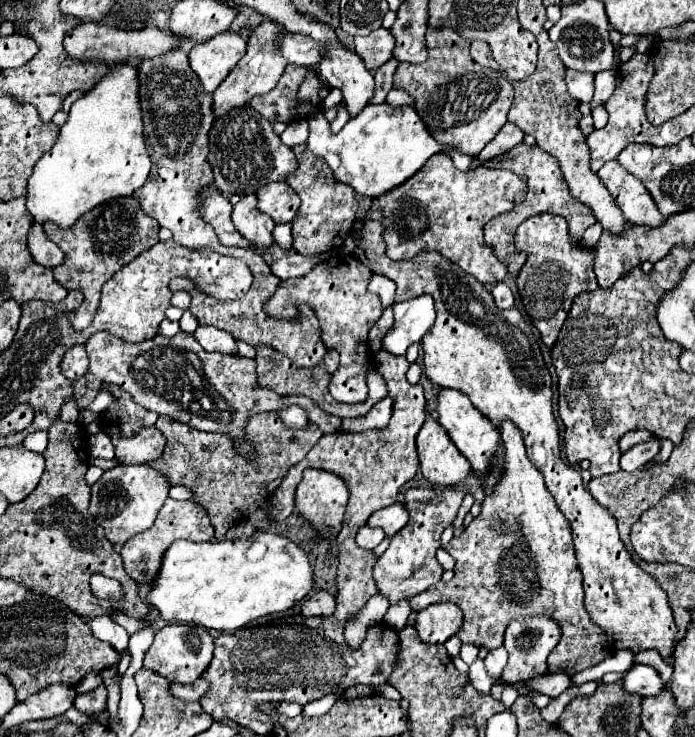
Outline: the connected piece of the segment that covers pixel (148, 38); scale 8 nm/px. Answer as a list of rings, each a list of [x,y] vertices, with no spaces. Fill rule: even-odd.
[[[81,22],[75,30],[67,32],[63,46],[65,52],[71,58],[77,60],[101,60],[105,64],[115,64],[115,62],[123,62],[125,58],[135,58],[135,60],[143,60],[143,58],[155,58],[159,54],[169,52],[171,48],[179,46],[181,38],[163,32],[155,26],[147,26],[143,30],[119,30],[119,28],[105,26],[105,24],[95,24],[95,22]]]

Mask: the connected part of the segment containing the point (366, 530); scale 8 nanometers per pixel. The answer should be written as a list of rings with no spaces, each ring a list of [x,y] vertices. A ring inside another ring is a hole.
[[[363,526],[359,532],[357,532],[357,544],[365,550],[373,550],[381,540],[385,538],[385,534],[379,530],[379,528],[369,528],[369,526]]]

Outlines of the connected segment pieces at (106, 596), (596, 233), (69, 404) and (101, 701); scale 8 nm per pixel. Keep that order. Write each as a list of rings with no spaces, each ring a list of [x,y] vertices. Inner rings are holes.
[[[93,574],[91,580],[91,592],[97,600],[109,600],[109,602],[121,602],[125,598],[123,586],[115,578],[107,578],[103,574]]]
[[[593,224],[591,228],[587,228],[585,234],[583,234],[583,238],[581,238],[581,246],[583,248],[593,248],[597,244],[599,236],[601,236],[601,230],[603,230],[601,224]]]
[[[71,396],[71,398],[63,404],[63,408],[61,408],[61,418],[63,418],[65,422],[75,422],[75,420],[79,418],[79,408],[77,408],[77,398],[75,398],[75,396]]]
[[[105,686],[95,688],[93,692],[87,692],[87,694],[79,694],[75,698],[75,708],[85,716],[97,718],[99,714],[103,714],[105,706],[107,706],[107,688]]]

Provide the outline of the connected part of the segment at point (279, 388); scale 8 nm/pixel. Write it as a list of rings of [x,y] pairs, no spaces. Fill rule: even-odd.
[[[255,346],[255,364],[257,364],[257,386],[259,388],[269,388],[273,392],[277,392],[279,396],[309,396],[315,404],[319,404],[321,410],[333,414],[333,416],[339,416],[339,418],[357,418],[357,416],[365,416],[367,410],[381,398],[387,396],[387,388],[385,388],[385,380],[383,376],[377,372],[377,370],[369,370],[369,396],[365,402],[361,404],[337,404],[331,396],[329,396],[329,380],[333,373],[339,366],[339,352],[335,350],[329,350],[325,354],[325,358],[313,366],[313,368],[299,368],[297,364],[293,364],[287,356],[283,356],[281,352],[277,352],[275,348],[271,346]]]

